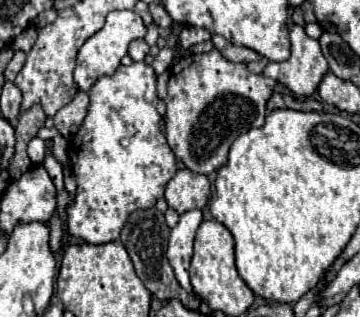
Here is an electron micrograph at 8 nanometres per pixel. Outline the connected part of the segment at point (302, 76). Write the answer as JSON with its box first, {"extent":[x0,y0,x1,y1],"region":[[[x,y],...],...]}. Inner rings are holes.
{"extent":[264,26,330,96],"region":[[[302,26],[292,28],[290,42],[290,58],[276,66],[266,66],[264,76],[278,80],[298,96],[312,96],[330,70],[328,62],[320,50],[318,40],[306,36]]]}

